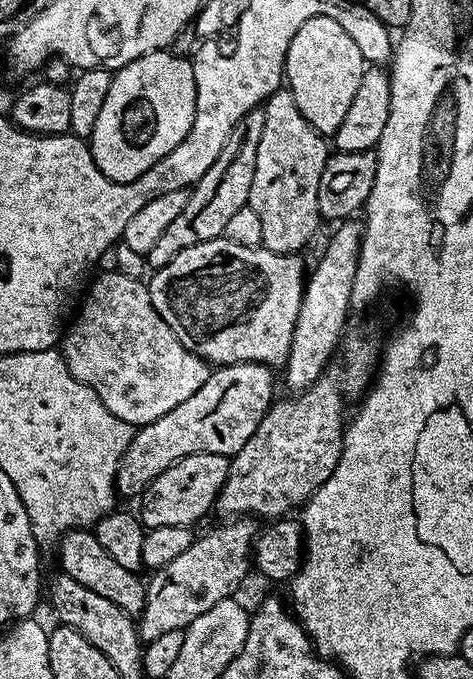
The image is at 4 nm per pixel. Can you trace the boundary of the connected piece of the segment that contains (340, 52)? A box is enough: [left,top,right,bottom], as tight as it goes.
[284,16,366,138]

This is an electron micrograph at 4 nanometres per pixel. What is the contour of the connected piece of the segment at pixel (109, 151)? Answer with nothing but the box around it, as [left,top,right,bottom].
[90,50,196,182]

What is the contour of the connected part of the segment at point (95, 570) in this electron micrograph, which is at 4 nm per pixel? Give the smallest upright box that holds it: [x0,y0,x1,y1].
[58,531,148,617]

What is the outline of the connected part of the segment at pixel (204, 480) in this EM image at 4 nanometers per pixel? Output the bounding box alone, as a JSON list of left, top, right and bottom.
[138,452,229,529]

